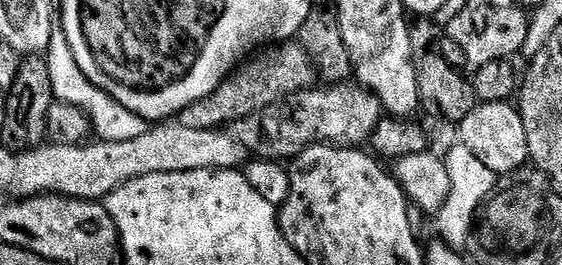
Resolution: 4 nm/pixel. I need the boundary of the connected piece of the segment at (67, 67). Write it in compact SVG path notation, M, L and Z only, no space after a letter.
M54 30L50 39L49 50L47 52L47 62L51 73L51 89L56 102L66 103L81 107L83 113L87 113L92 130L96 138L101 141L129 141L134 137L139 137L143 130L143 120L129 109L124 109L117 101L107 93L103 93L95 85L83 77L79 65L75 65L75 53L67 45L67 37L61 30Z

